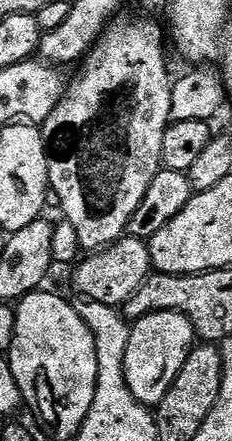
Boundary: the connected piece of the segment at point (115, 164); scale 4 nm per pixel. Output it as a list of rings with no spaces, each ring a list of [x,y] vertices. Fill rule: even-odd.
[[[121,18],[110,22],[106,27],[98,42],[91,47],[90,53],[81,63],[80,69],[82,71],[74,79],[72,77],[69,79],[60,104],[56,104],[52,116],[48,116],[48,120],[41,123],[40,126],[42,139],[46,145],[50,188],[53,197],[58,197],[58,202],[62,205],[63,212],[66,213],[63,214],[65,221],[70,222],[72,228],[76,228],[76,236],[80,240],[83,251],[86,252],[105,250],[107,246],[117,242],[129,231],[132,212],[136,212],[136,208],[140,208],[140,200],[144,200],[144,192],[148,192],[152,180],[156,180],[159,170],[163,169],[164,132],[171,124],[172,92],[170,87],[172,85],[172,73],[170,74],[169,68],[166,67],[166,52],[162,48],[162,34],[158,31],[158,26],[154,22],[145,22],[142,18]]]

